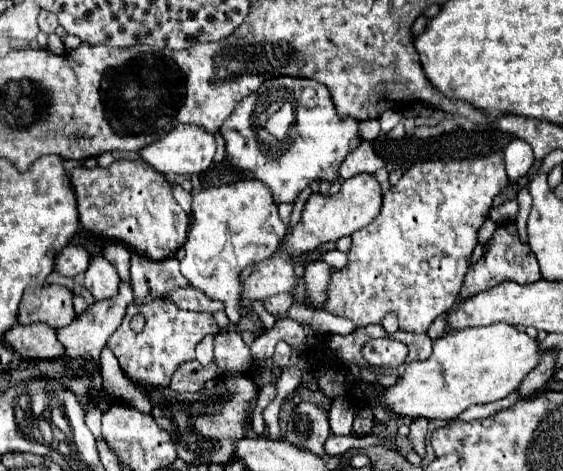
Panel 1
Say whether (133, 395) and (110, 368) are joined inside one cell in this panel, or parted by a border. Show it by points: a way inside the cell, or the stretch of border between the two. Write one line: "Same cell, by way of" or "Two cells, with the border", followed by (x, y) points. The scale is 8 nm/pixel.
Same cell, by way of (120, 384)

